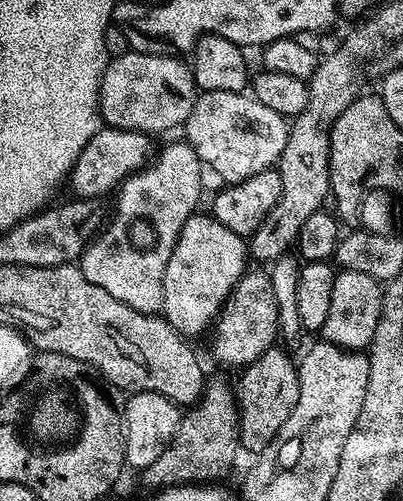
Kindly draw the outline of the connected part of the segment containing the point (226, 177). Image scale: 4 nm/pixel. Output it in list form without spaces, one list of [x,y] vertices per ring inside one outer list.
[[[231,90],[200,92],[183,126],[186,142],[197,153],[200,162],[212,168],[227,185],[270,170],[285,149],[289,131],[286,116],[266,108],[250,94]]]

